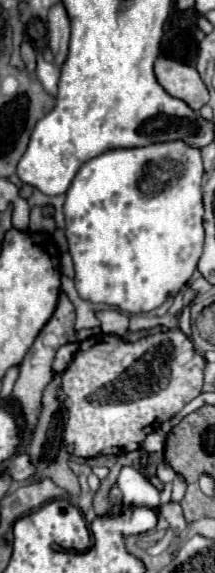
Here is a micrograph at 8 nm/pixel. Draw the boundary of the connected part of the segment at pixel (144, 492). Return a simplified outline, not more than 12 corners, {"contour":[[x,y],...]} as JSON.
{"contour":[[133,467],[117,479],[123,505],[159,505],[159,491]]}

